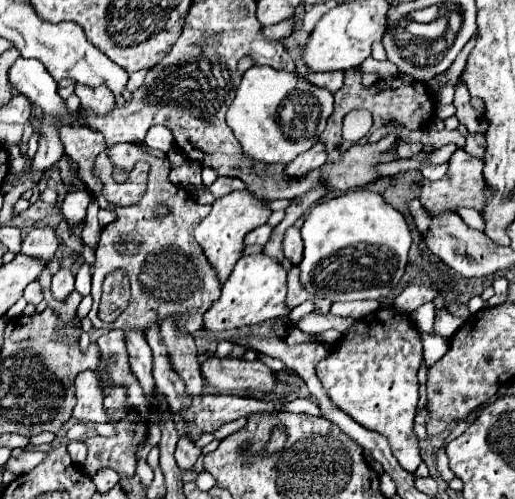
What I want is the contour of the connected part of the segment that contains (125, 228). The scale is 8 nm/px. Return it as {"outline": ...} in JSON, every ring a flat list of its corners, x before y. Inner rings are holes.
{"outline":[[81,127,58,128,59,137,65,145,65,153,71,155,79,163,79,175,81,181,87,185,87,189,95,187,95,199,101,209,109,209,117,215,117,219,103,227,101,241,95,251,95,273,93,273,93,309,89,311,89,319,95,327,101,329,123,329,123,331,141,331,145,335,145,327,149,323,161,323,173,315,177,319,177,329,195,333,203,329,203,313,209,309,209,305,219,297,221,281,217,279,217,271,213,271,213,265,209,259,205,259,205,253,201,251,201,245,193,239,195,227,209,215,211,205,199,205,185,189,173,185,169,181,171,163,167,159,153,157,141,149,137,149,139,159,145,159,151,165,147,191,143,199,133,207,113,207,105,201,101,195,101,181,91,177,91,167,97,157,97,153,107,151,103,135,99,131,81,129],[157,207,167,207,169,213,163,217,157,217,153,211],[113,269,123,269,129,275,131,281,131,301,127,311,121,313,121,317,115,323,107,323,99,319,99,303,101,303,101,281,107,273]]}

